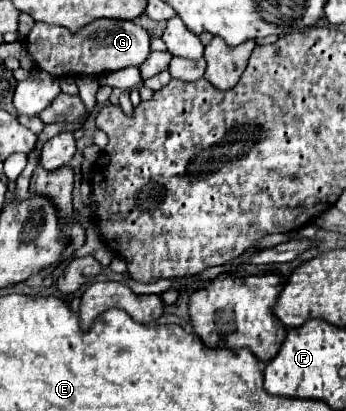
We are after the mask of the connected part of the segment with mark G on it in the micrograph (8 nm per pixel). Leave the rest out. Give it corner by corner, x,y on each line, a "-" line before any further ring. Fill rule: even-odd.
99,19
83,27
79,33
71,33
69,29
57,25
35,23
25,45
29,55
35,59
35,65
41,71
47,71
55,77
79,75
79,73
101,75
125,67
139,67
151,53
149,33
143,27
135,25
133,21
117,21
117,19

